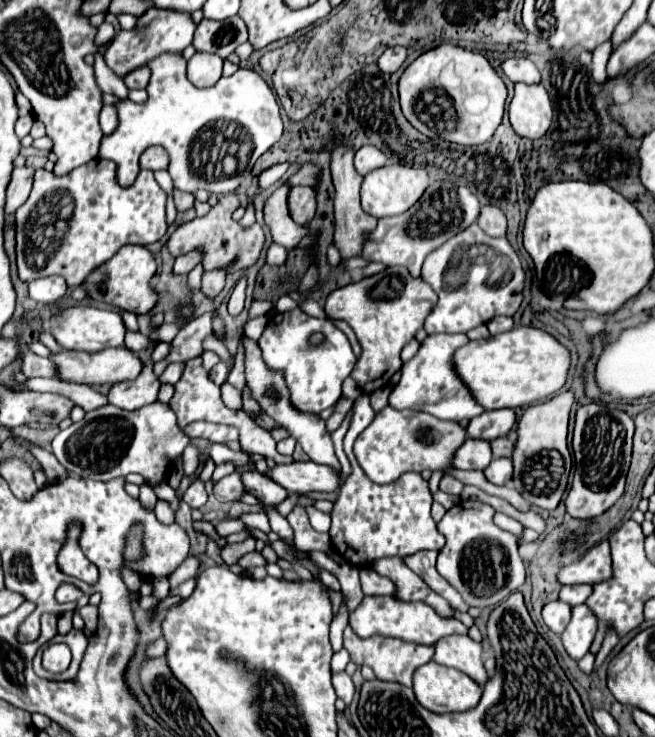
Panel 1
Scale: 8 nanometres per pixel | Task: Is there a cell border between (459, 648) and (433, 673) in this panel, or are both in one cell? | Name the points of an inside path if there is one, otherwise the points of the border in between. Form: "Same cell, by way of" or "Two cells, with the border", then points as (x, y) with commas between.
Two cells, with the border (433, 659), (438, 664), (464, 672), (483, 689)

